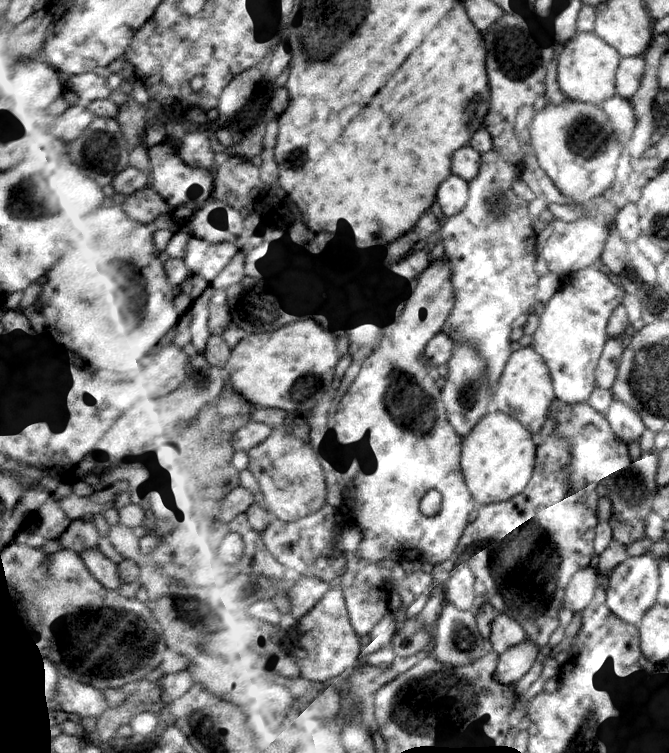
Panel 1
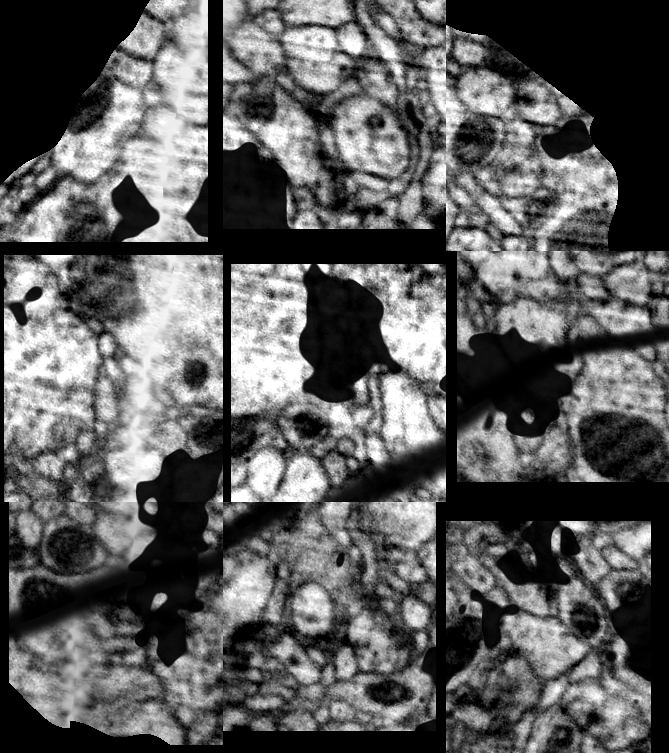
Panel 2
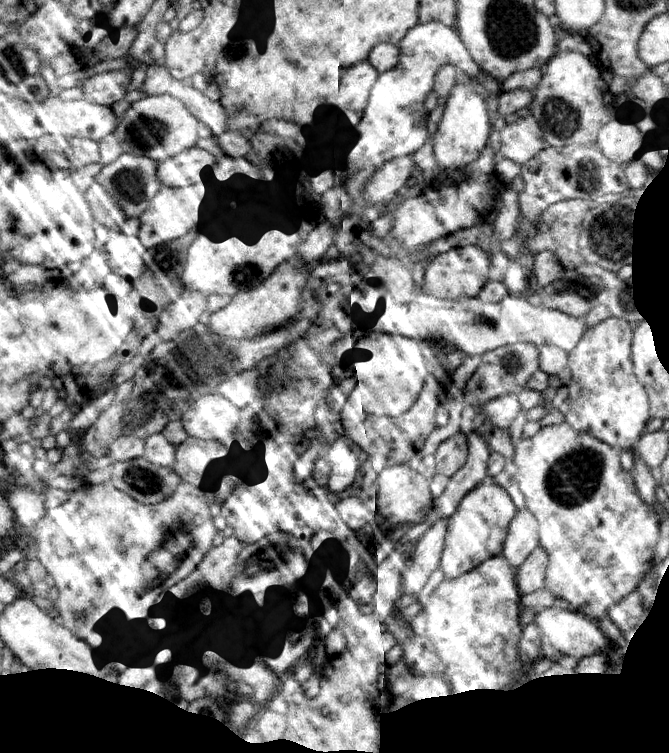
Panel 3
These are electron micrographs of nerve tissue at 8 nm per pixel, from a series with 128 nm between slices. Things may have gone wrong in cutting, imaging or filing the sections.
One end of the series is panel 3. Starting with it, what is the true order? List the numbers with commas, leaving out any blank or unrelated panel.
3, 2, 1

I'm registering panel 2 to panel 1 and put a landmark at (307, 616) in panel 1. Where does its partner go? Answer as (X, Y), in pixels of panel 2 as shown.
(507, 644)

